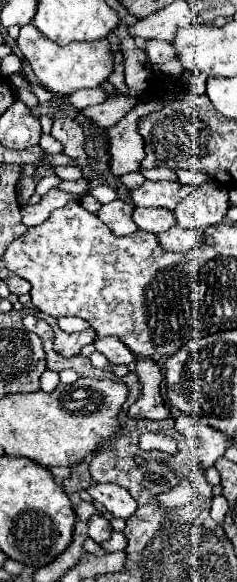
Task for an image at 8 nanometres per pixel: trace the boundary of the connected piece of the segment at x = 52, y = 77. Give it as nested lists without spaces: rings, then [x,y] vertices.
[[[26,25],[20,29],[20,35],[16,39],[18,51],[22,57],[30,63],[36,79],[50,91],[58,95],[72,95],[78,89],[92,89],[98,87],[102,81],[108,79],[112,73],[112,51],[106,39],[92,41],[92,43],[70,43],[66,47],[60,47],[58,43],[44,37],[34,25]]]

